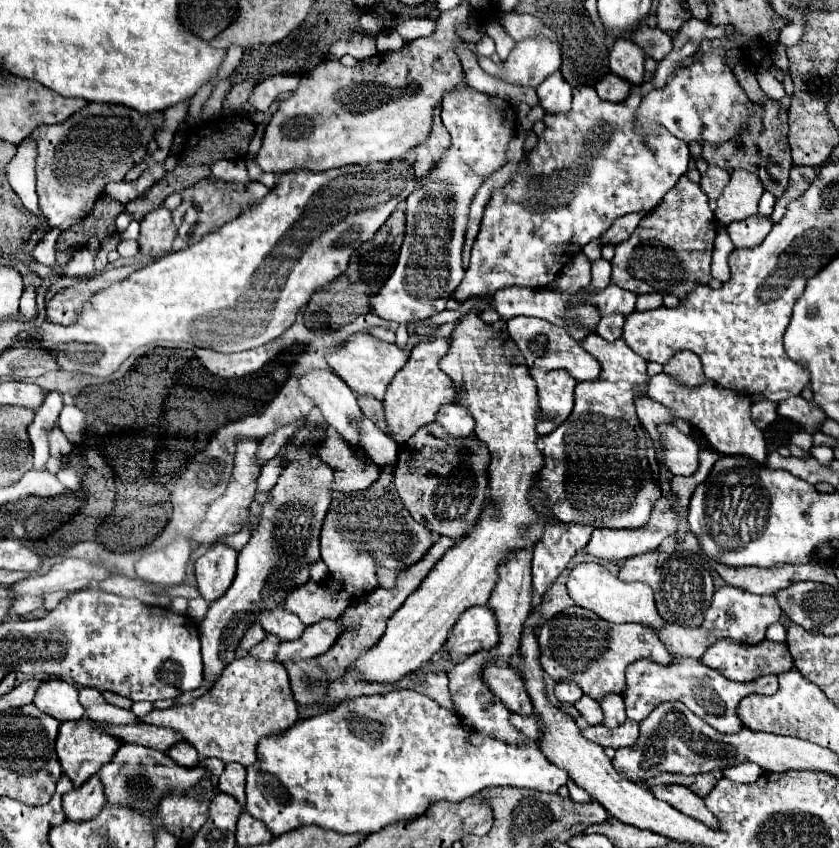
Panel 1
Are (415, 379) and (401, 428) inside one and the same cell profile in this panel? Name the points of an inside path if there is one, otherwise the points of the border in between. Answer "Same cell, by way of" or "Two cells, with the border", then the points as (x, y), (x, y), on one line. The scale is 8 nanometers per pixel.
Same cell, by way of (413, 404)

